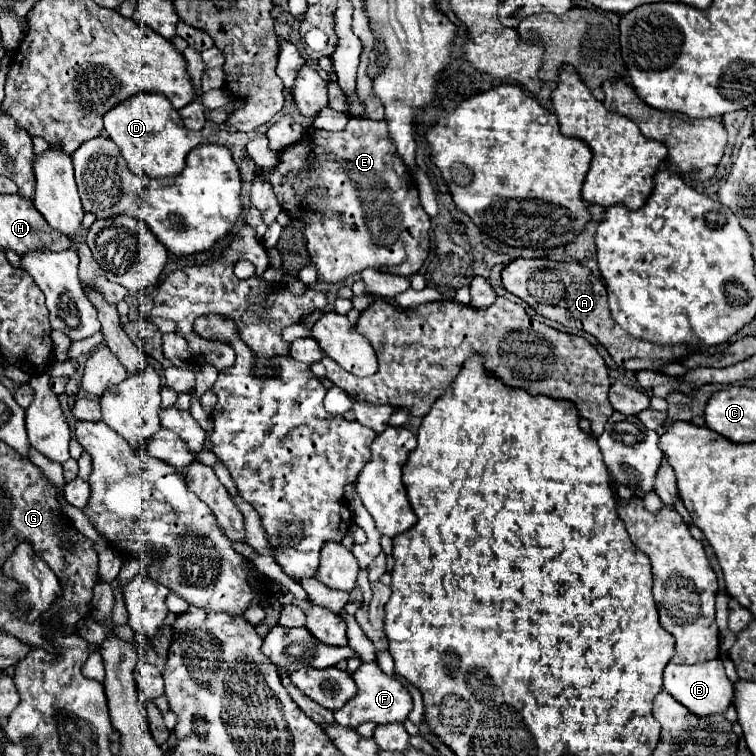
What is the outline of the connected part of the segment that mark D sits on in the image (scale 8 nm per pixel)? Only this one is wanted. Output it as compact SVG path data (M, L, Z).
M138 93L116 105L104 115L104 127L110 139L120 147L130 171L152 179L176 177L184 169L186 155L202 143L202 131L190 131L182 125L178 111L158 93Z

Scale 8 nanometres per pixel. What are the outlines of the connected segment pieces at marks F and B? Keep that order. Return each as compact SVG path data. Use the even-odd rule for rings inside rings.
M362 663L358 667L358 671L352 675L358 687L358 693L338 711L334 711L334 719L338 725L342 727L350 727L356 729L358 725L366 723L366 721L374 721L376 725L384 725L384 723L404 723L412 711L412 697L408 693L408 689L394 677L388 677L378 663Z
M722 659L696 663L696 665L674 665L668 663L664 669L664 691L668 691L678 703L682 703L690 713L698 717L708 717L712 713L724 713L734 701L734 685L726 677Z

